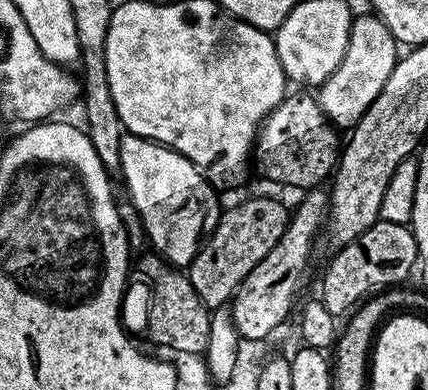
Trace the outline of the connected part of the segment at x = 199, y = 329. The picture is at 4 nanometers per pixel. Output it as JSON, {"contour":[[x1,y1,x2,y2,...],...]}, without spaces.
{"contour":[[147,251,140,263,139,267,143,271,153,271,155,281,152,282,151,303,148,315,148,327,146,329,146,338,150,338,155,344,169,348,172,352,186,351,190,353,204,354,207,347,208,338,210,337,210,308,203,305,203,301,199,300,195,287,191,285,191,281,186,272,170,267,167,262,154,251]]}

